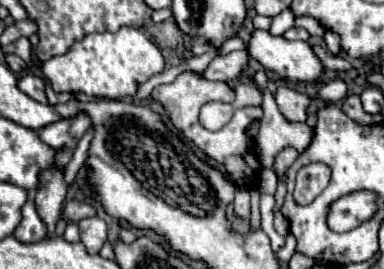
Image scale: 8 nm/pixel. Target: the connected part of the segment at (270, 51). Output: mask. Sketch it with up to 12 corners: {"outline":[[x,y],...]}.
{"outline":[[251,32],[249,56],[265,70],[313,82],[323,70],[307,42]]}

